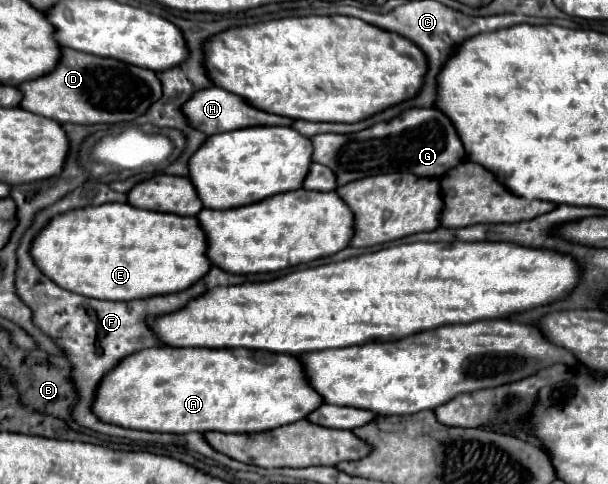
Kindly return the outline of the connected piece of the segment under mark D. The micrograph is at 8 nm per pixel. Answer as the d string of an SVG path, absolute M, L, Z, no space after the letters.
M62 49L58 65L50 73L42 75L42 79L44 81L24 81L18 85L18 91L22 93L20 107L58 123L94 125L134 121L162 95L162 87L154 71L74 49Z

